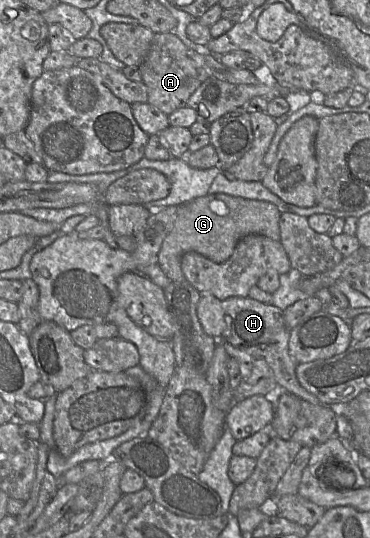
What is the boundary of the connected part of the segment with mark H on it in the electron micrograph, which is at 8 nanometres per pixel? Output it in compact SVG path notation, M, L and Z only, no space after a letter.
M201 294L197 304L197 317L207 335L218 341L228 342L254 359L263 359L272 370L279 390L311 404L321 404L316 396L306 391L298 382L295 372L297 363L288 351L290 330L285 326L282 310L249 297L219 300L211 294Z

